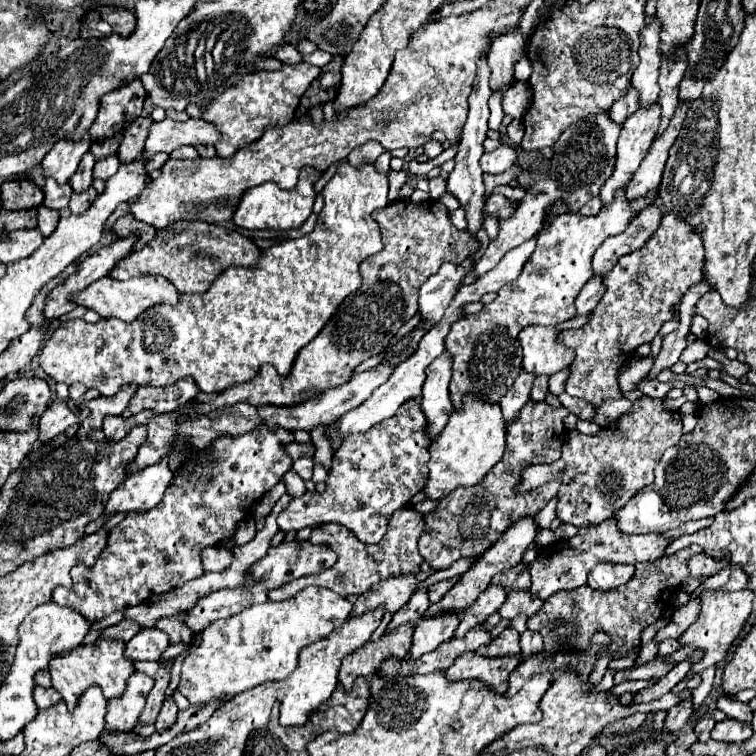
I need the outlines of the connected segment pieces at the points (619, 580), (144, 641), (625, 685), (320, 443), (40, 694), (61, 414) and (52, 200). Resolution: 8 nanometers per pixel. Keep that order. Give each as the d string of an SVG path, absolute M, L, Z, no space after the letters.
M598 564L596 568L592 568L592 572L588 574L588 586L594 590L614 590L622 584L628 582L628 578L632 578L634 574L634 566L626 564Z
M148 628L148 630L140 630L126 644L126 658L128 660L158 660L166 648L168 648L168 634L160 632L158 628Z
M656 679L652 680L637 680L637 681L626 681L621 684L615 685L610 692L620 696L623 693L635 694L645 688L649 688L657 682Z
M318 428L316 432L310 432L310 436L312 436L314 448L316 448L316 452L314 452L314 462L320 464L320 466L324 466L326 470L330 470L330 468L332 468L334 450L332 450L332 446L328 444L328 440L324 440L324 428Z
M36 686L34 700L36 700L36 706L38 706L38 708L50 708L50 706L58 704L58 702L62 700L62 696L60 696L54 688L38 688L38 686Z
M56 398L40 418L40 426L38 426L40 442L42 444L52 442L56 436L64 434L66 428L70 428L74 424L78 424L78 416L68 408L68 404L64 400Z
M46 180L46 186L44 186L44 206L50 208L50 210L62 210L68 206L70 202L70 196L72 196L72 188L70 184L56 184L56 180Z

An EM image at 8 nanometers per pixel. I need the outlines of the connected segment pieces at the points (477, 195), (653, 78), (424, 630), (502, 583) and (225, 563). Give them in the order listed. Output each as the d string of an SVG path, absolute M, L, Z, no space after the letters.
M480 60L480 76L476 78L474 90L468 98L470 102L470 112L468 112L468 120L464 124L462 130L462 140L458 144L458 154L454 156L454 170L448 176L448 184L446 190L450 194L454 194L462 206L462 210L466 212L466 222L468 222L468 232L472 236L476 236L476 232L480 232L484 228L482 222L482 210L484 210L484 182L482 182L482 168L480 168L480 156L484 154L484 140L486 140L486 132L488 132L488 98L490 98L492 90L488 86L488 64L486 60Z
M652 20L644 32L640 32L640 66L636 68L632 76L632 86L638 90L640 106L652 106L658 100L660 88L658 88L658 74L660 74L660 26L656 20Z
M458 614L422 618L416 624L416 630L414 630L414 636L412 636L410 658L418 660L422 654L428 654L428 652L436 650L442 642L450 640L454 636L454 630L456 630L458 622L460 622Z
M518 564L518 566L514 566L514 568L508 570L508 572L500 572L500 574L496 574L496 576L492 578L492 584L504 588L506 592L512 592L512 590L522 590L522 592L526 592L526 590L530 588L528 566L526 566L526 564Z
M216 546L216 548L206 548L202 552L202 564L206 572L222 572L232 564L232 550Z

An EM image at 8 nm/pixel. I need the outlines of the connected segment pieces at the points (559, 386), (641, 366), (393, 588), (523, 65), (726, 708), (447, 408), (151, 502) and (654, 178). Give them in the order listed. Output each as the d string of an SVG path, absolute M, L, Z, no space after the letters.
M562 370L554 376L550 376L550 392L554 396L560 396L564 392L564 376L568 376L568 370Z
M632 356L620 370L620 380L618 380L620 382L620 390L622 392L630 392L630 390L638 388L638 384L648 376L652 364L654 364L652 356L646 356L642 360Z
M400 576L396 580L382 580L380 584L376 584L376 588L370 588L364 596L358 596L350 612L350 618L358 618L378 608L390 614L398 612L412 596L416 584L418 584L416 576Z
M522 58L520 62L516 62L516 66L514 66L516 80L528 80L530 74L532 74L532 64L528 58Z
M722 696L716 704L728 718L734 718L734 720L740 720L744 724L750 724L752 722L752 710L748 708L748 704L744 702L736 702L732 700L730 696Z
M444 352L426 368L426 382L422 386L422 412L426 416L426 432L432 440L442 434L452 412L448 384L450 356Z
M164 458L160 464L148 466L126 480L110 494L110 500L104 508L104 514L130 514L130 512L148 512L160 500L168 484L172 482L172 472L168 470L168 460Z
M680 104L670 120L670 126L668 130L656 138L652 142L652 148L648 150L646 158L642 160L640 168L636 170L634 178L630 180L630 184L626 186L626 198L628 200L638 200L638 198L644 198L648 196L650 192L654 192L658 186L660 186L660 178L662 178L662 170L664 170L664 164L668 160L668 150L672 146L672 142L676 140L682 124L684 124L684 118L686 118L686 112L688 112L690 104Z

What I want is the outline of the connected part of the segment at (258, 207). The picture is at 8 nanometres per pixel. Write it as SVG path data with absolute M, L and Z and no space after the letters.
M304 166L298 178L298 184L292 190L280 190L278 184L262 184L260 188L252 188L248 194L244 194L244 200L240 200L234 222L240 228L248 228L248 230L298 230L302 228L302 224L308 220L308 216L312 214L312 206L316 200L316 190L314 184L320 180L322 172L318 172L312 166Z

